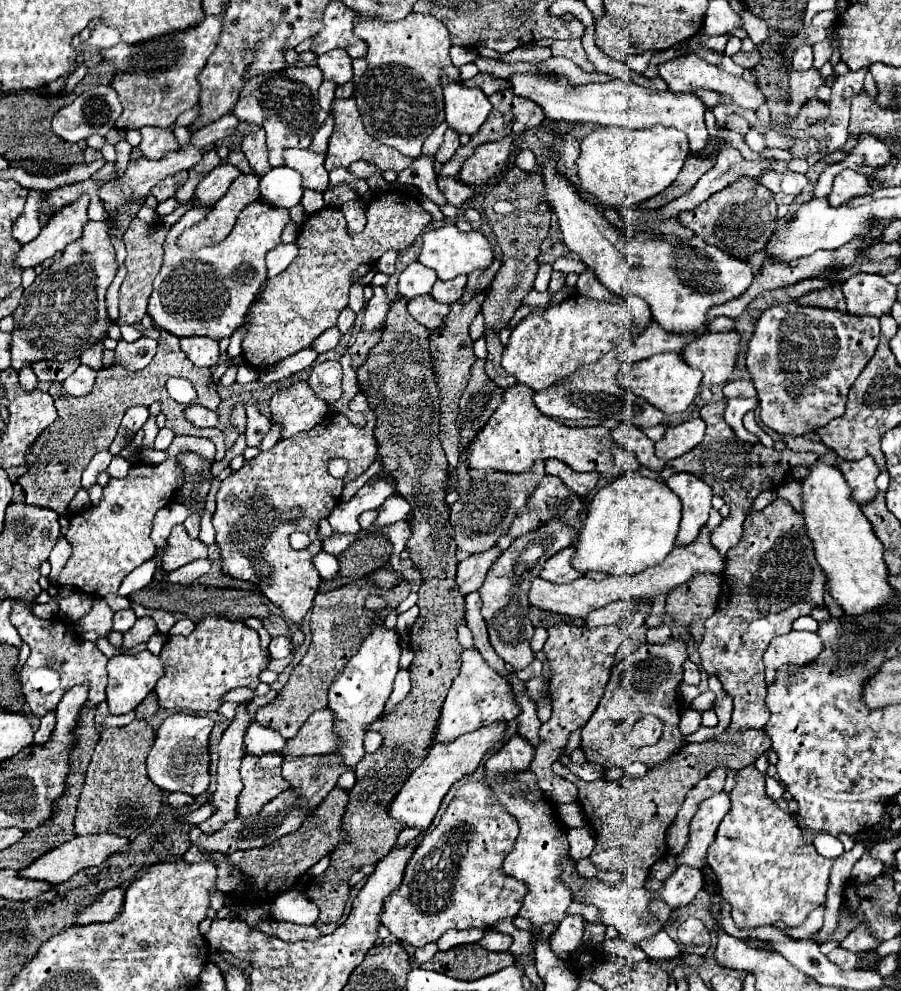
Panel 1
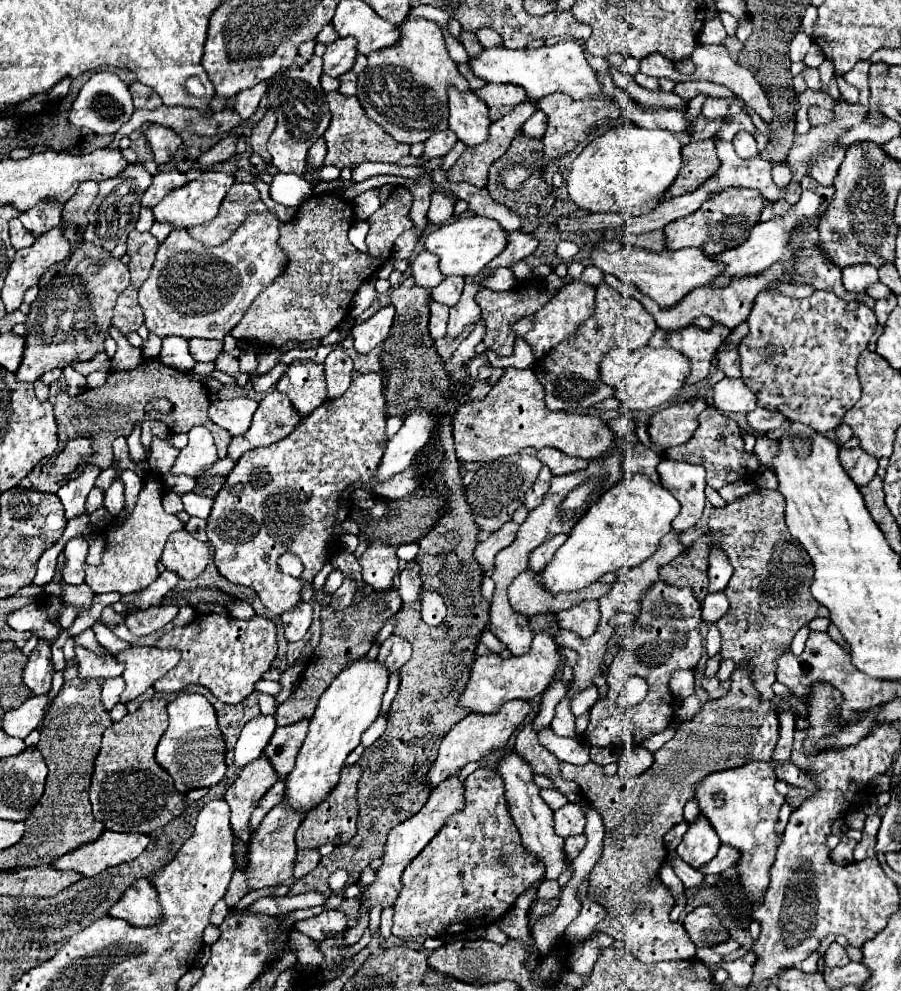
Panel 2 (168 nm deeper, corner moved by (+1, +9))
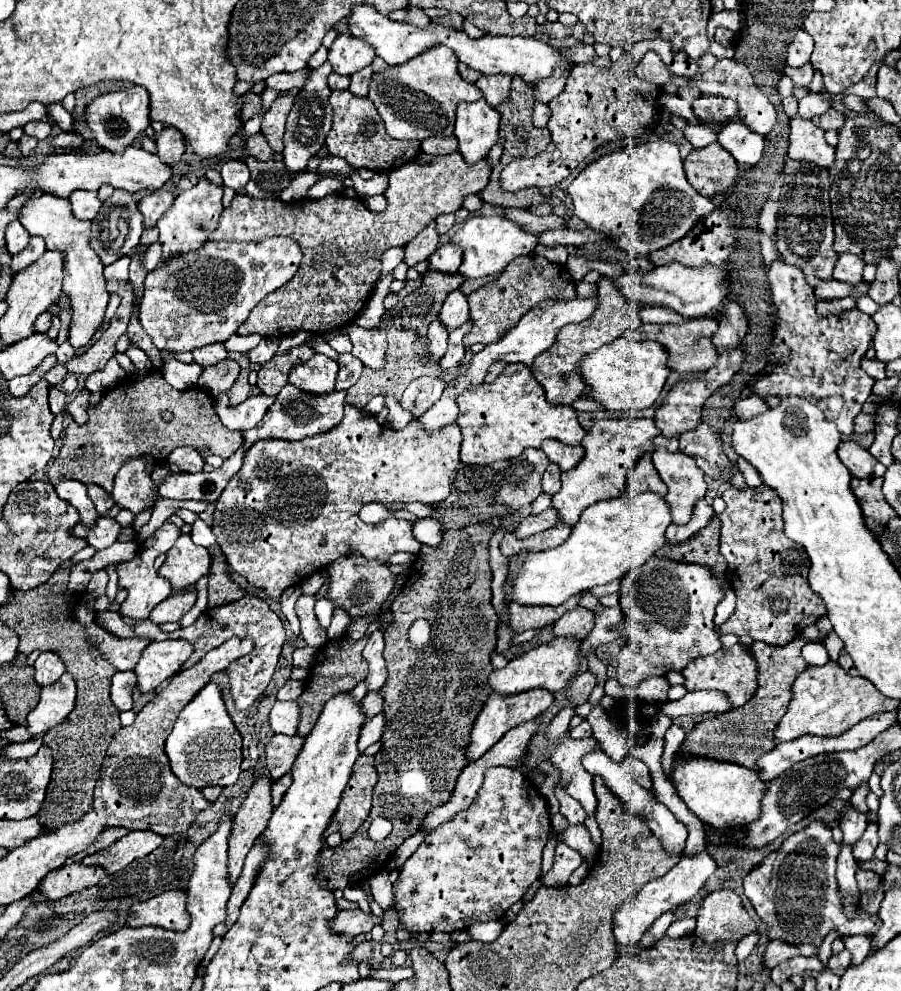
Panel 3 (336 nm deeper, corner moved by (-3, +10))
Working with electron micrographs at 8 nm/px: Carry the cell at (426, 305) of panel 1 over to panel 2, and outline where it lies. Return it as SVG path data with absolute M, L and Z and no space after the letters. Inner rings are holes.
M430 301L430 323L428 323L428 329L430 329L430 335L432 339L438 339L438 337L444 337L446 335L446 325L448 325L448 307L436 303L436 301Z

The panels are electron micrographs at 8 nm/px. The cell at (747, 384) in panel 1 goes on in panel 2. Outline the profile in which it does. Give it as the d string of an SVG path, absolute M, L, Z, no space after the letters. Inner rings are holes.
M720 347L718 353L718 369L724 373L724 377L740 377L740 357L734 347Z

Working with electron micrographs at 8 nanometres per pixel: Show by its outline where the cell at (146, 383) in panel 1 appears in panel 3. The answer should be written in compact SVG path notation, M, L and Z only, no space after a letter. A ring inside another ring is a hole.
M148 374L144 380L126 380L122 386L106 392L102 396L100 406L94 410L88 410L88 416L90 416L88 424L78 426L76 422L72 422L70 428L66 430L64 446L62 446L58 458L54 458L54 464L50 466L50 472L48 472L50 484L58 484L62 478L64 480L72 478L72 480L78 480L84 484L88 484L88 482L98 484L100 488L104 488L110 494L116 470L120 470L120 466L124 462L128 462L128 458L152 456L156 462L166 462L170 452L178 446L192 446L196 450L208 450L210 454L228 458L242 444L242 432L234 432L234 430L228 430L226 426L222 426L222 422L214 410L214 400L204 390L176 390L160 374ZM162 412L170 412L172 420L166 422L162 418Z

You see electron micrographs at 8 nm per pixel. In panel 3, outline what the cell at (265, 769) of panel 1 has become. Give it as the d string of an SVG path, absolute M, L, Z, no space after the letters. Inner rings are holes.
M258 778L234 816L232 834L228 840L228 880L232 884L240 876L244 858L254 846L254 840L264 832L268 818L272 816L270 788L272 782L268 778Z

